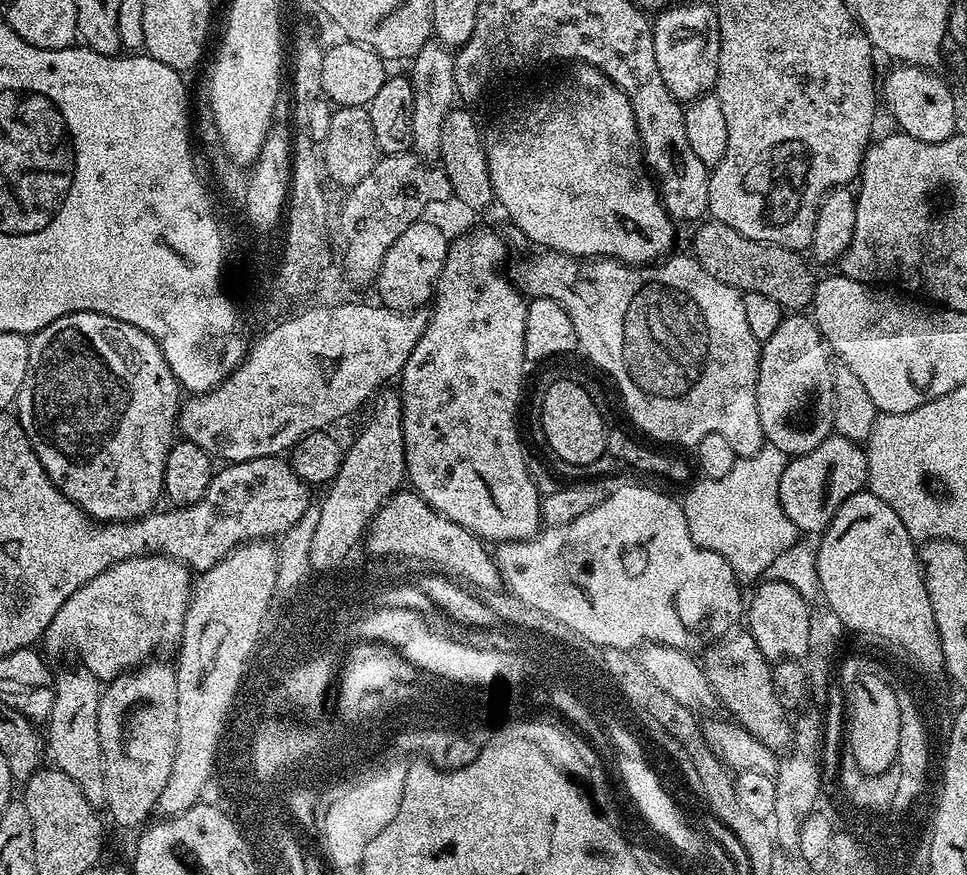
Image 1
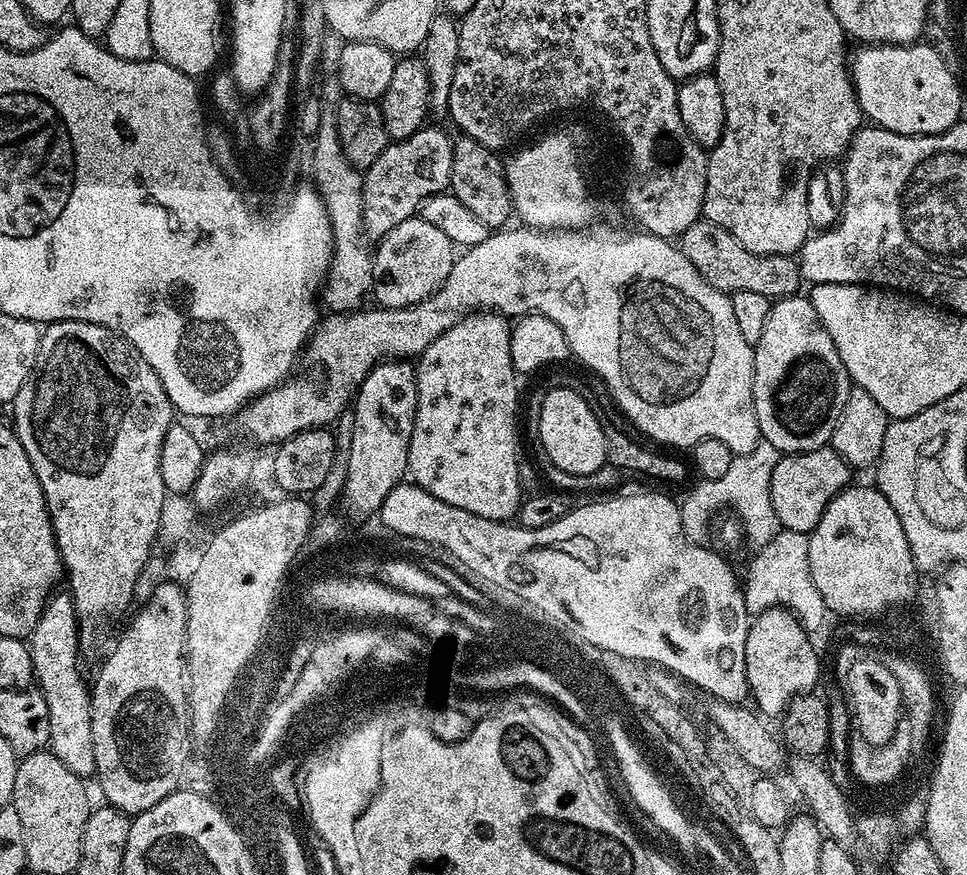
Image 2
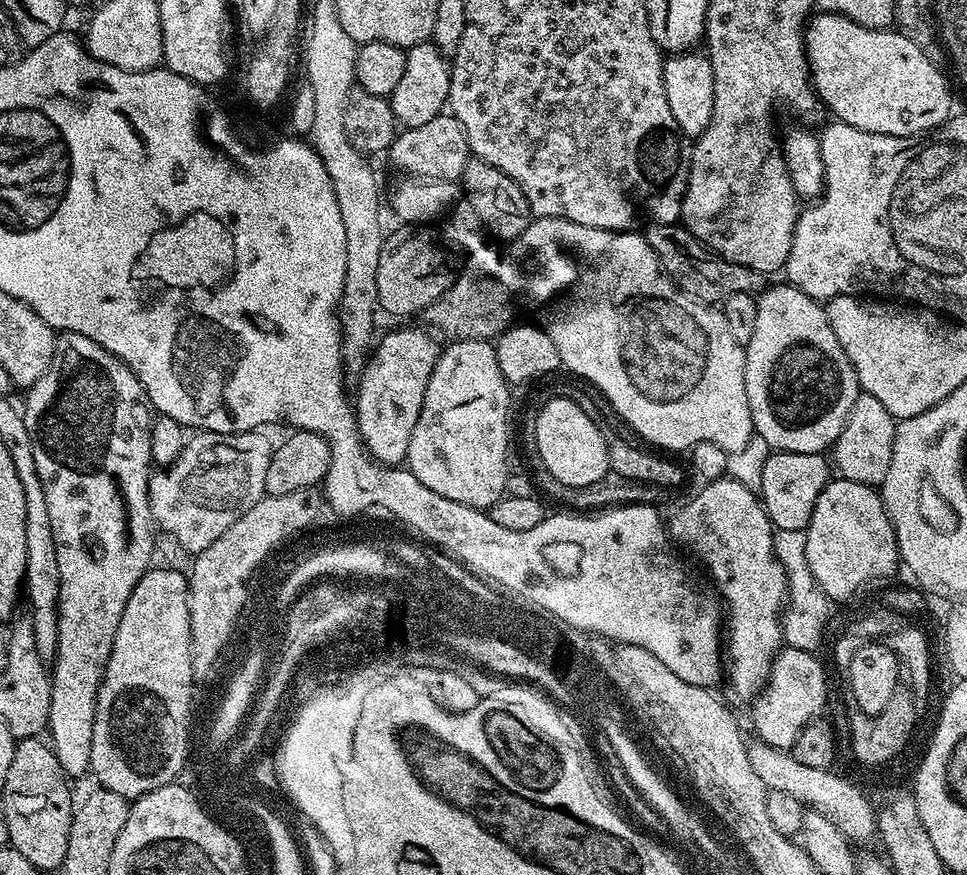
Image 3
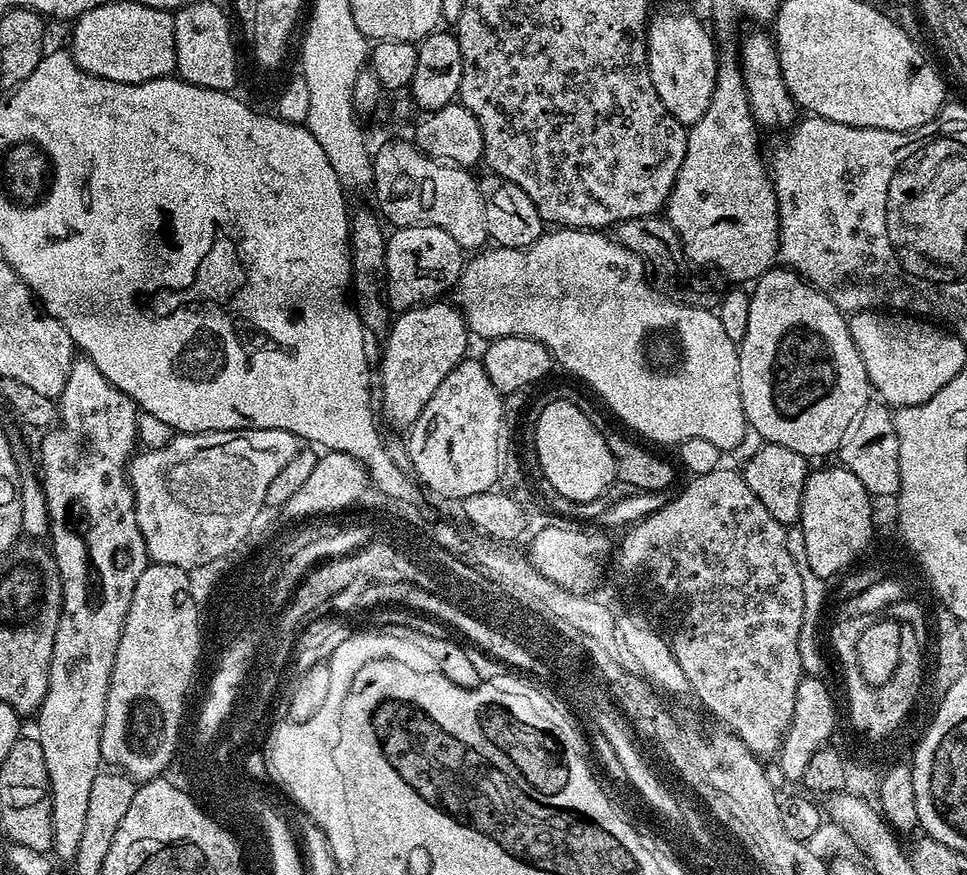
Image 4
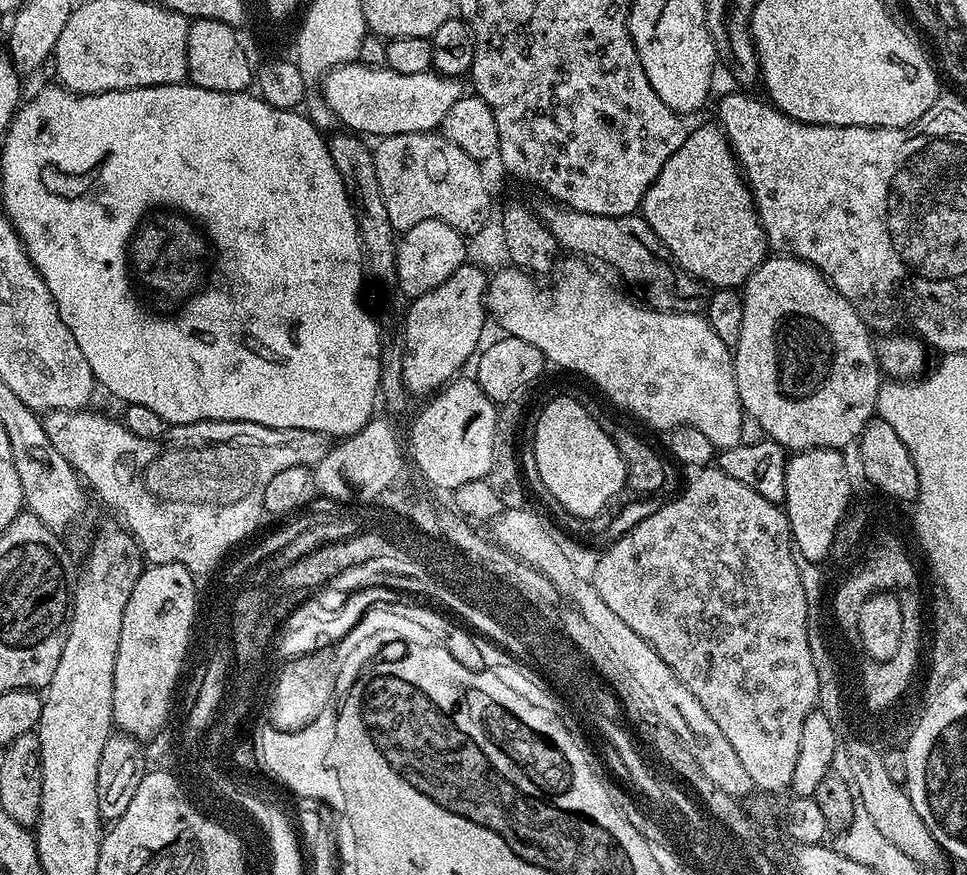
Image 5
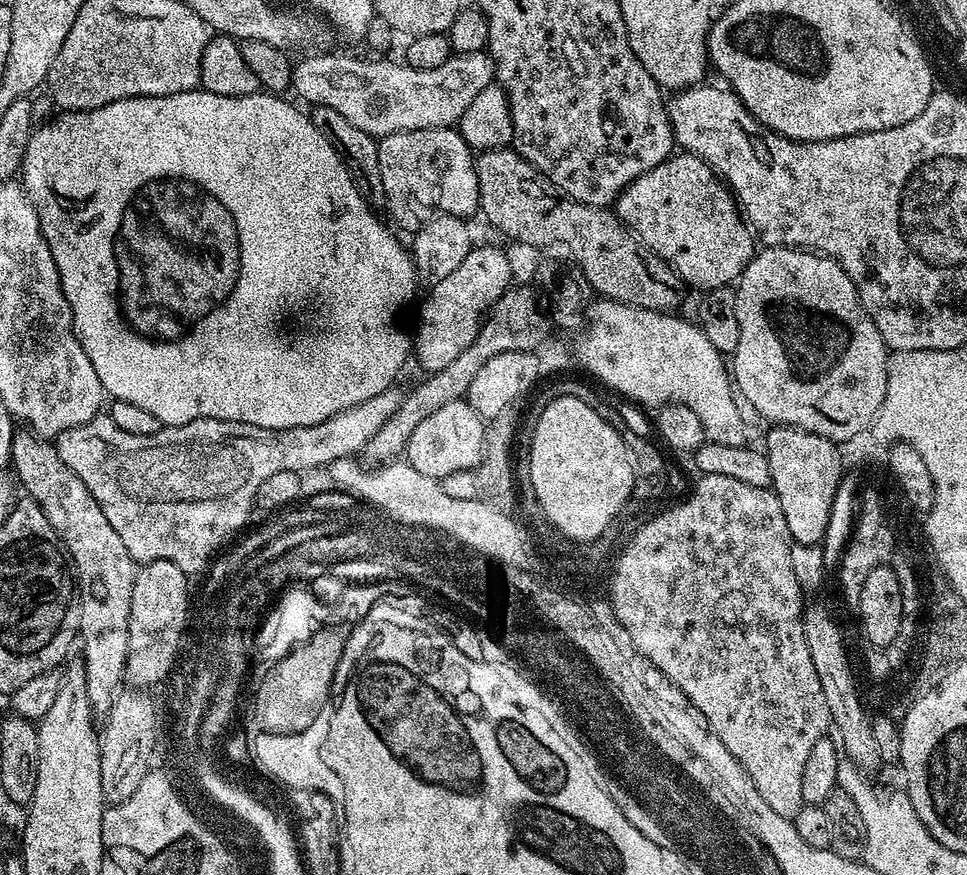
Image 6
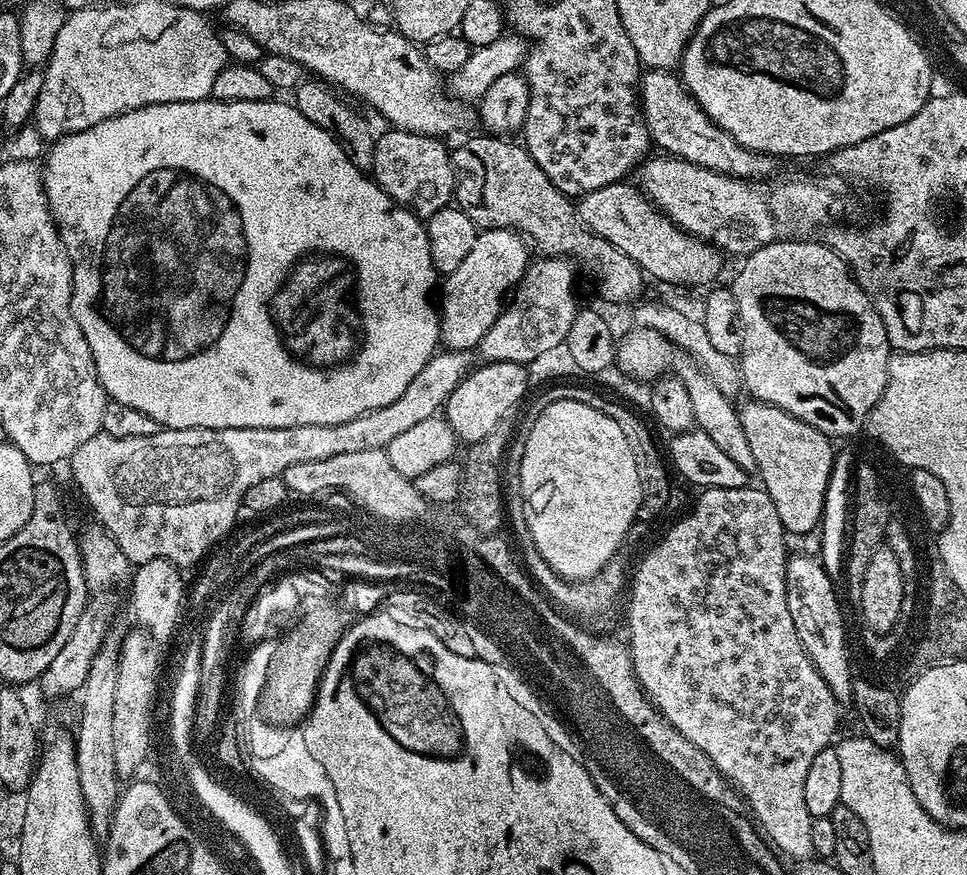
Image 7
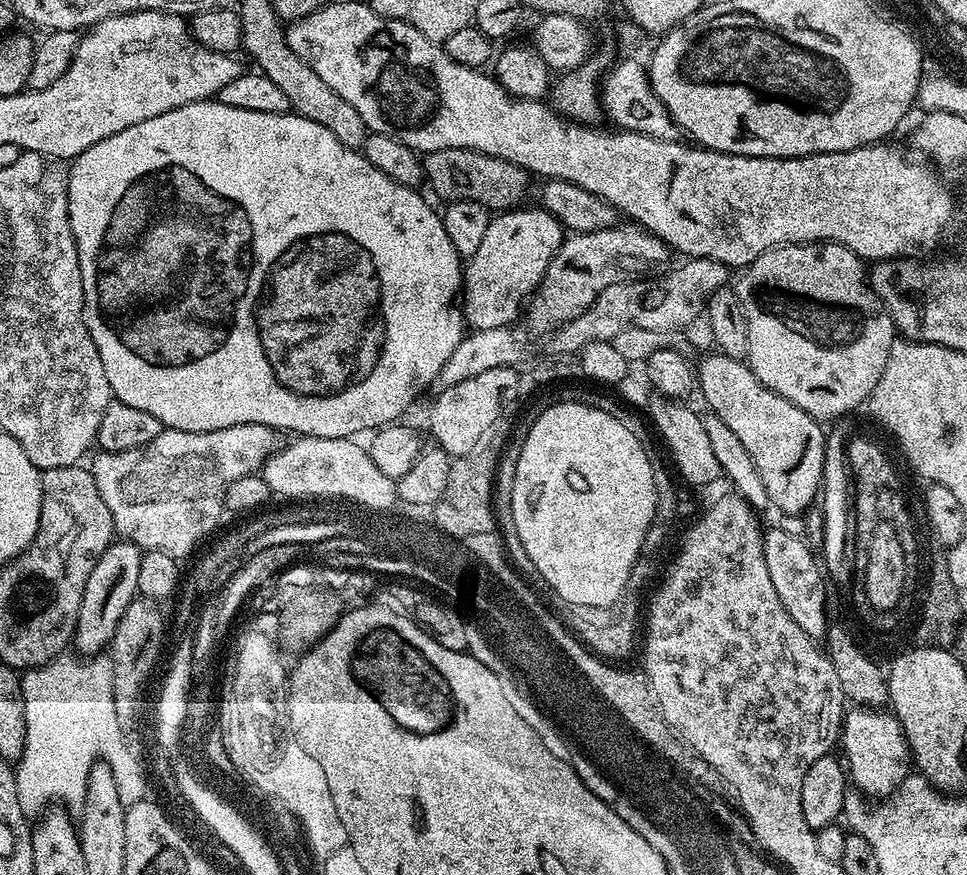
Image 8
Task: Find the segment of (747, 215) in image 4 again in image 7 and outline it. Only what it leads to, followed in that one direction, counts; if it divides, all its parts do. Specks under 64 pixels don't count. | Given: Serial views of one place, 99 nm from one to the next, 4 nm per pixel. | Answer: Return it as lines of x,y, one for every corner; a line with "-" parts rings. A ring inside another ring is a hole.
628,182
602,186
602,190
590,190
574,205
577,218
589,232
606,238
606,242
618,246
622,254
634,258
634,262
638,262
651,279
653,276
664,284
711,285
711,280
724,264
725,257
719,248
683,232
639,187
631,188

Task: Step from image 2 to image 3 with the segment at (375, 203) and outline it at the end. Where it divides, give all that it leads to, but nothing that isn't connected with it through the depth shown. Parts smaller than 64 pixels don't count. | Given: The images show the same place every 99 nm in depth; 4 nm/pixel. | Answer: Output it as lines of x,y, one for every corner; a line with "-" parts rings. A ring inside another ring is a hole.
441,114
430,118
422,126
404,128
397,135
392,147
386,152
400,174
411,174
425,181
459,181
464,174
464,167
470,158
468,139
462,126
450,114

